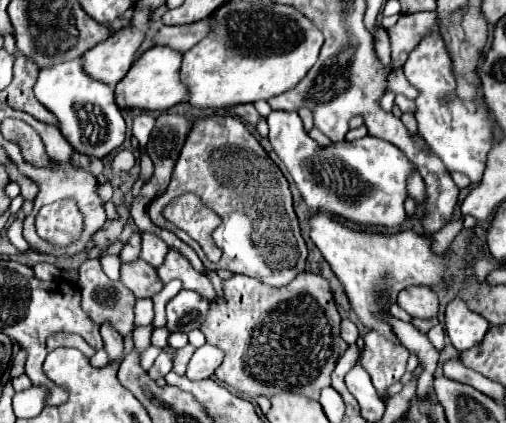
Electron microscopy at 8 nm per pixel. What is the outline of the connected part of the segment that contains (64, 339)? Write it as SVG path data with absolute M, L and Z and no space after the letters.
M57 334L57 336L51 336L51 338L49 338L49 344L59 344L59 346L77 348L77 350L81 350L87 358L91 358L91 356L95 354L93 348L91 348L81 336L73 336L73 334Z

